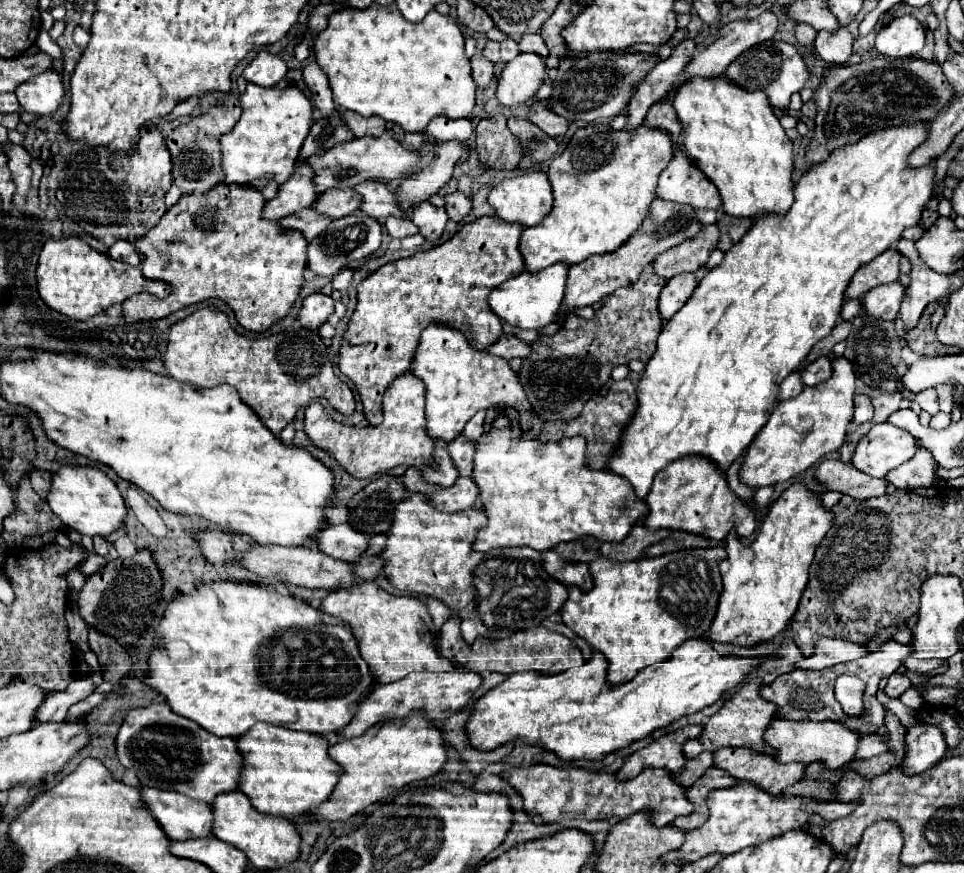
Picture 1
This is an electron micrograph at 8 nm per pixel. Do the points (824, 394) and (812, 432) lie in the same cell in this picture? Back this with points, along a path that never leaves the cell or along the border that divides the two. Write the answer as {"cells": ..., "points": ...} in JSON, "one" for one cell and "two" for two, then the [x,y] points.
{"cells":"one","points":[[831,424]]}

